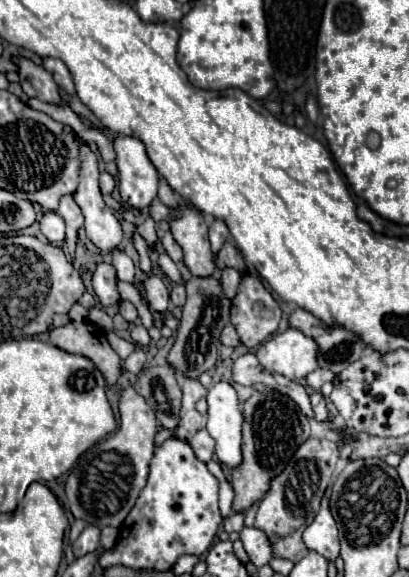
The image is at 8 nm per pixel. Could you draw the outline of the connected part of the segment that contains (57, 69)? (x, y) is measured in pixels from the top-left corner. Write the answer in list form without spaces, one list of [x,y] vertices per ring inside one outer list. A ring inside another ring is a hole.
[[[43,57],[43,63],[41,63],[41,67],[45,67],[47,71],[51,71],[51,75],[53,75],[53,79],[55,79],[55,83],[59,85],[59,87],[63,87],[67,93],[75,93],[73,91],[73,79],[71,79],[71,73],[69,73],[69,69],[67,69],[67,65],[61,61],[61,59],[53,59],[53,57]]]

